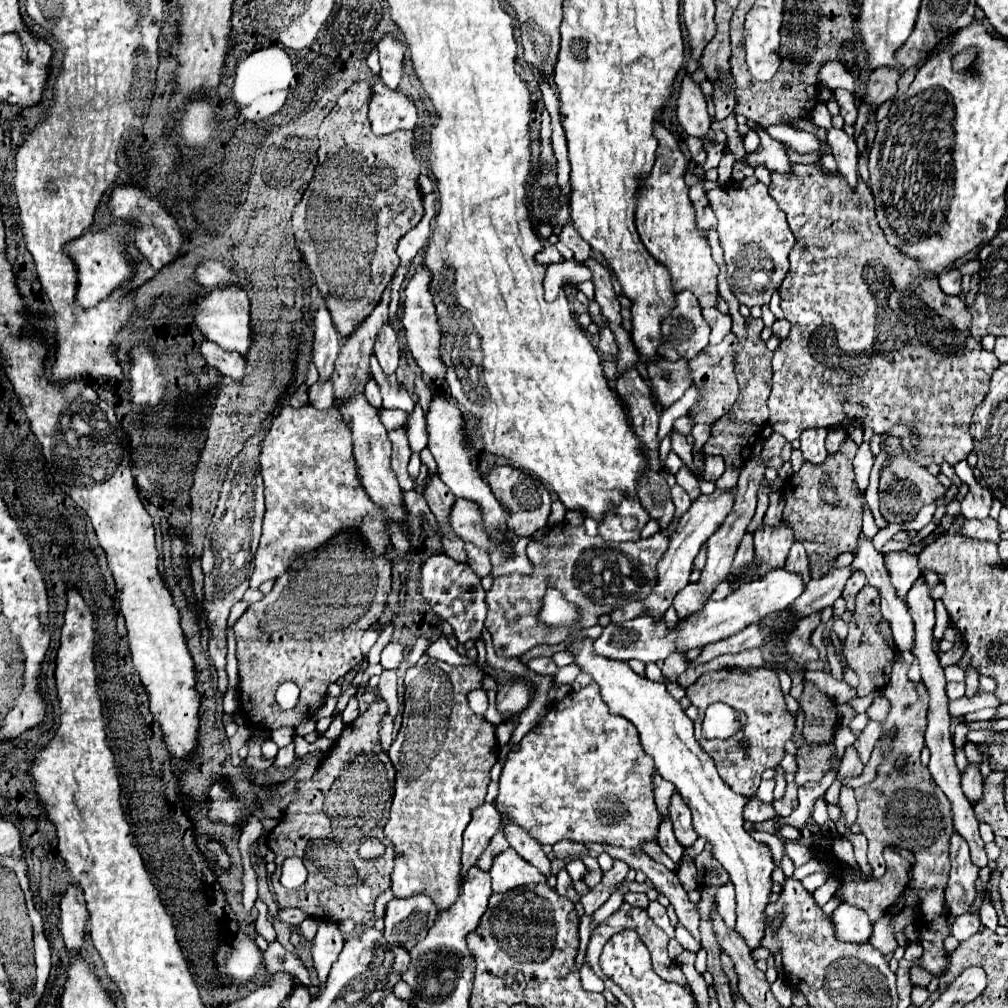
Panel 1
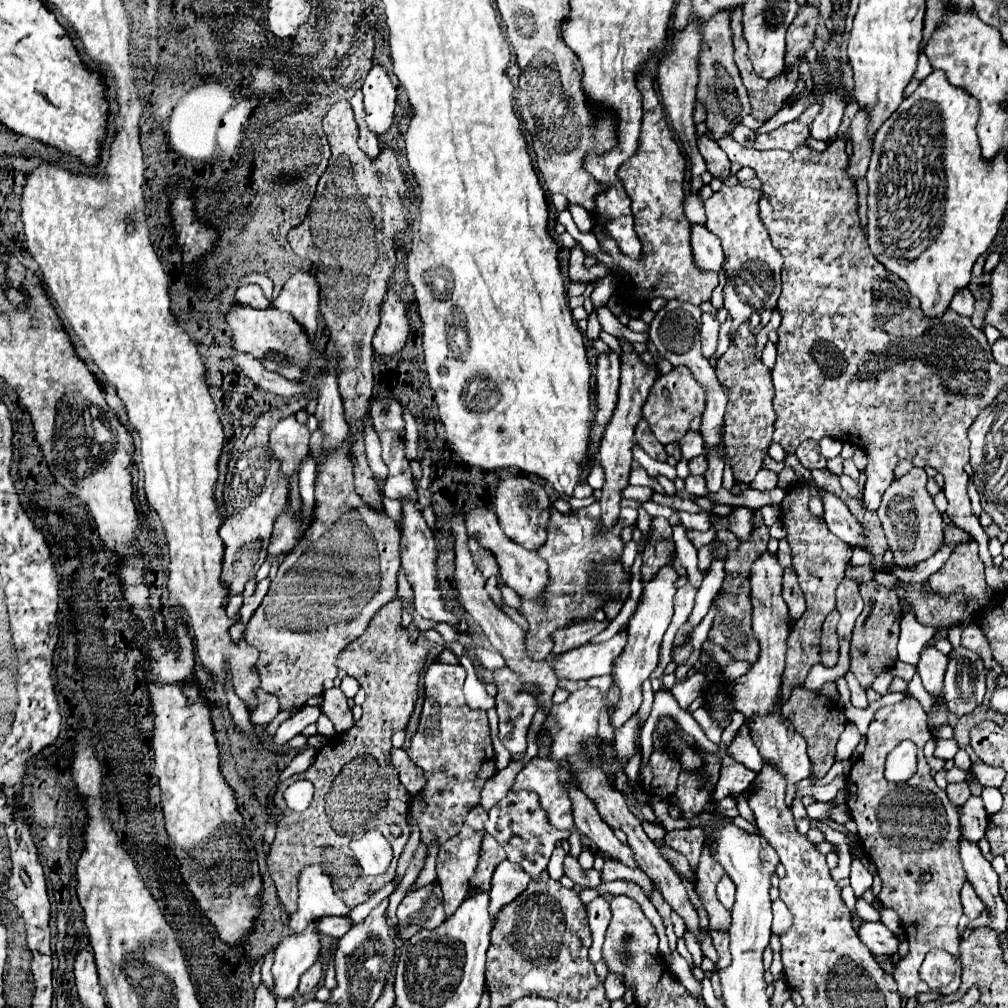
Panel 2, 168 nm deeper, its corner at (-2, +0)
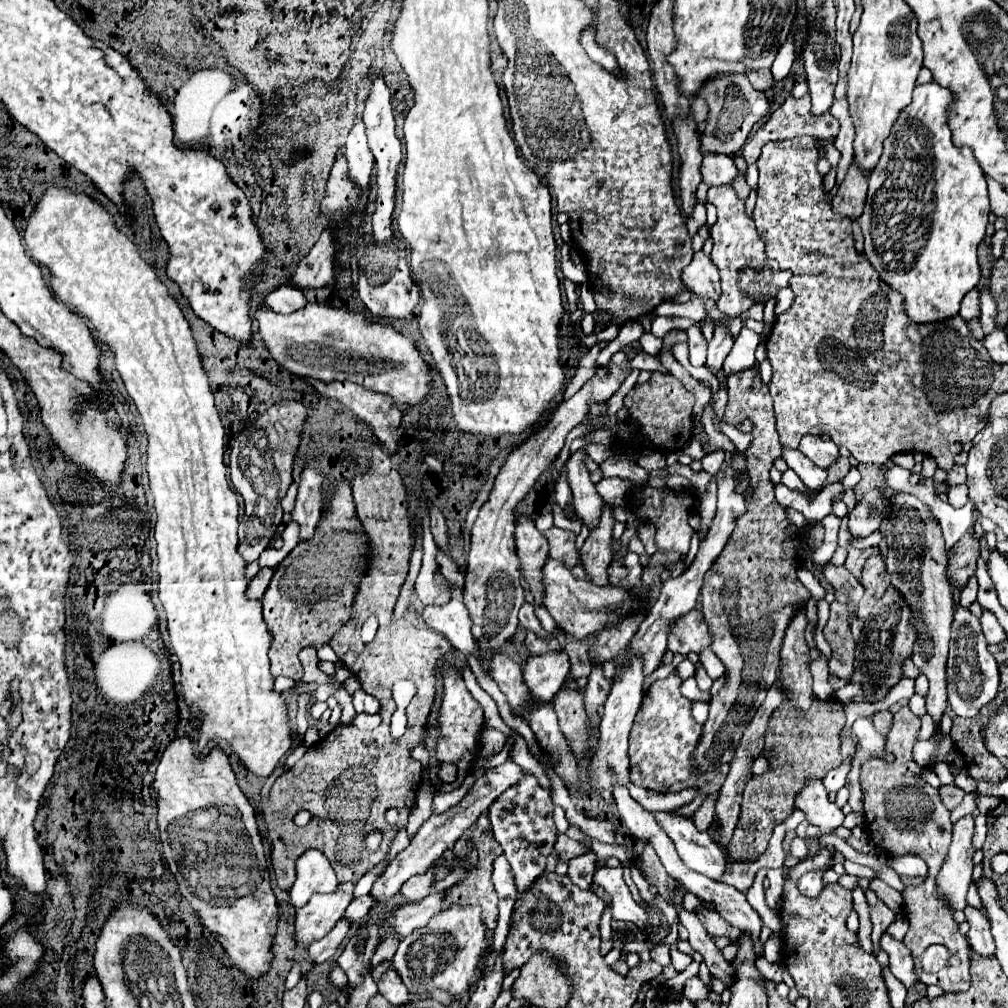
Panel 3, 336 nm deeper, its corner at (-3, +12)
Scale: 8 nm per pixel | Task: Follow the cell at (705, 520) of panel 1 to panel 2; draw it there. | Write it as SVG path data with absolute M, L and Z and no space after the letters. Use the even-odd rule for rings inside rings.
M662 568L660 576L656 576L656 580L648 582L644 586L644 596L642 602L638 604L636 612L630 618L630 626L628 626L628 642L622 650L622 654L614 660L614 668L612 668L612 684L618 686L620 690L620 698L618 704L614 708L614 712L610 714L610 722L612 728L620 728L624 726L640 708L642 704L642 682L650 678L650 674L654 672L654 668L658 666L658 650L660 650L660 642L662 636L672 620L674 608L672 608L672 600L676 594L676 586L674 582L678 580L678 574L672 568Z

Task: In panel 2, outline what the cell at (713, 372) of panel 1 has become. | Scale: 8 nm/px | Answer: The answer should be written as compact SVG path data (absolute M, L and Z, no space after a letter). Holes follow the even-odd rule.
M676 366L672 372L662 374L654 382L654 386L652 386L650 394L648 394L646 404L642 406L642 418L648 422L650 430L656 436L656 440L666 446L666 444L678 442L688 432L692 418L702 416L702 412L704 412L704 398L706 398L704 388L696 380L692 380L692 374L688 372L688 368Z

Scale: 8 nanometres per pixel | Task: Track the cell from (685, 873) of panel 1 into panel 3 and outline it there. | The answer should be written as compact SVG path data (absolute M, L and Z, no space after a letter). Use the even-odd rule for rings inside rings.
M711 794L711 798L709 800L705 800L705 804L691 816L691 820L693 820L693 824L697 826L697 830L707 830L709 826L711 826L711 822L713 822L713 816L715 816L715 798L717 798L717 794Z

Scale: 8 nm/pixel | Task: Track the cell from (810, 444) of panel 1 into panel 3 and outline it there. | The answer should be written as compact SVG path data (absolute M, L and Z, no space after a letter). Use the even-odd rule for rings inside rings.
M803 436L799 450L819 468L829 468L835 460L837 460L837 444L833 444L833 440L823 440L821 436Z

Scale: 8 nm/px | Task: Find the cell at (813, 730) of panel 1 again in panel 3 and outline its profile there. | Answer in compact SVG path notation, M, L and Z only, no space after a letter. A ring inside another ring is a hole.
M841 702L831 704L815 704L815 710L811 710L805 718L799 718L793 708L787 704L781 706L781 710L773 712L767 734L765 734L765 750L773 748L773 758L769 760L769 770L761 776L753 776L743 792L741 802L741 816L733 834L733 840L727 846L727 852L735 860L753 860L757 858L769 838L773 828L783 822L794 807L794 798L797 790L803 786L803 780L807 776L823 778L831 768L837 768L841 764L841 740L839 732L845 726L845 710Z

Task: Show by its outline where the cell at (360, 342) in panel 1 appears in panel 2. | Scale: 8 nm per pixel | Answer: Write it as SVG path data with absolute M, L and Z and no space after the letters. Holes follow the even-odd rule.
M316 430L310 438L310 448L318 462L316 510L312 526L306 530L302 542L280 564L268 594L246 626L248 644L258 648L260 652L260 658L256 662L260 688L276 694L284 710L306 704L310 696L324 692L322 682L326 678L336 678L336 656L348 646L348 642L356 640L356 636L364 632L376 608L384 606L396 596L396 578L400 570L400 532L388 514L368 508L360 500L360 496L354 494L348 442L342 444L336 456L320 460L322 438L324 434L320 430Z

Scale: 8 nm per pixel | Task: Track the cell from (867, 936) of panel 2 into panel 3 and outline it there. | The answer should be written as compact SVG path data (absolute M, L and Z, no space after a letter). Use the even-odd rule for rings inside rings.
M883 932L881 948L889 954L889 964L891 964L893 976L899 978L905 984L905 988L911 988L917 982L917 976L913 972L911 952L905 948L905 944L895 940L889 932Z

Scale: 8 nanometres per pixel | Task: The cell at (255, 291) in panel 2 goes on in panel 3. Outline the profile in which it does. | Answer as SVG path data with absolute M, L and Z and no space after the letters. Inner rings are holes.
M279 286L277 290L269 292L265 296L265 304L273 310L273 312L279 312L279 314L291 314L299 308L303 308L307 304L305 300L305 294L293 286Z

